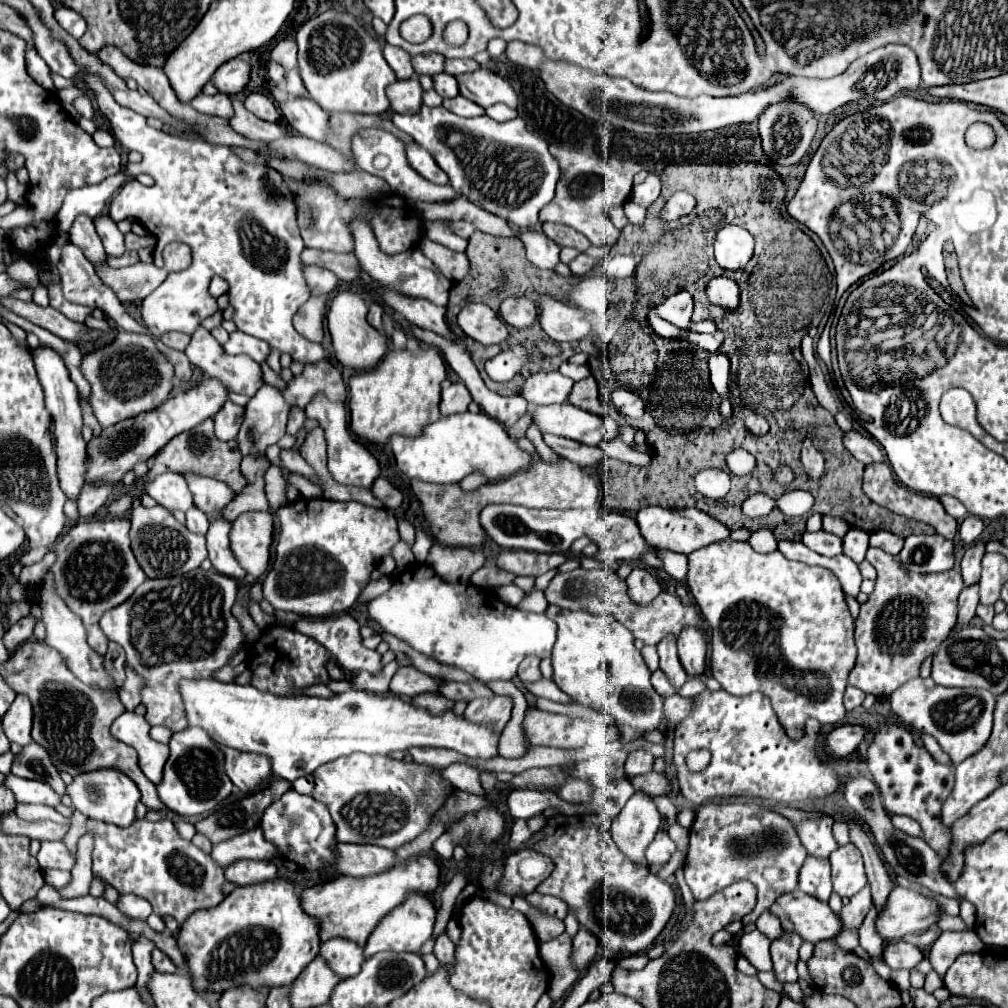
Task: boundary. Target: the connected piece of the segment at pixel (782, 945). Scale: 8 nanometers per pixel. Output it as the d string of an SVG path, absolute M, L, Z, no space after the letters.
M783 930L783 934L775 938L775 942L771 942L771 958L779 982L797 982L795 964L799 960L797 950L801 942L803 940L797 934L789 934L787 930Z

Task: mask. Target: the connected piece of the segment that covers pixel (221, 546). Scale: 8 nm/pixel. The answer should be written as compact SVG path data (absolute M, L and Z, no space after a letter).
M227 520L211 522L209 532L207 532L207 552L209 552L209 560L211 560L213 568L219 574L241 582L247 576L247 572L239 566L239 562L235 562L235 558L231 554L229 530L231 530L231 522L227 522Z

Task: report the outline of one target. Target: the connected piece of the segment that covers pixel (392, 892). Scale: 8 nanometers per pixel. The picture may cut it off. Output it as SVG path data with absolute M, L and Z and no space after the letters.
M417 856L401 866L395 866L387 872L369 876L369 878L353 878L353 876L337 876L329 882L317 884L313 888L305 888L301 892L301 906L305 914L311 914L319 922L319 940L327 942L335 936L353 940L363 946L377 926L377 922L401 904L407 894L427 894L433 892L439 884L439 868L431 856Z

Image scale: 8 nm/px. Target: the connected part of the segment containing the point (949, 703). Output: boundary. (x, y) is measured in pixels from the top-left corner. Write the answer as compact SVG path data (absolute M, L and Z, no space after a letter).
M915 678L903 684L895 694L889 698L891 710L909 726L919 732L931 734L939 746L951 756L953 764L957 766L971 754L979 752L989 734L993 724L993 710L995 710L995 694L989 690L979 688L943 688L935 686L931 678Z

